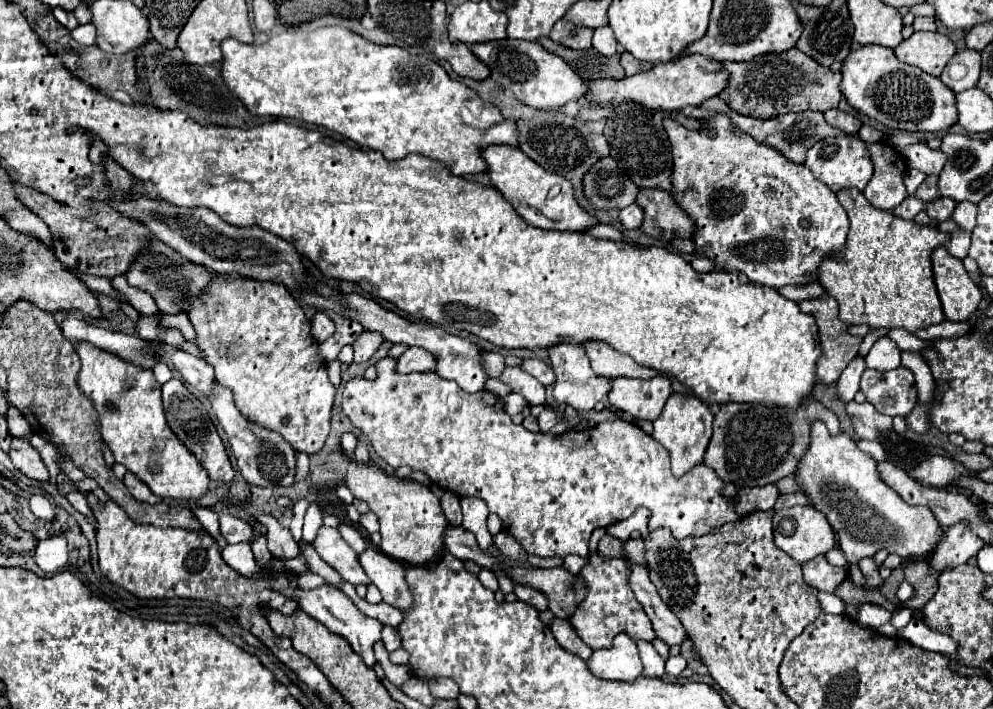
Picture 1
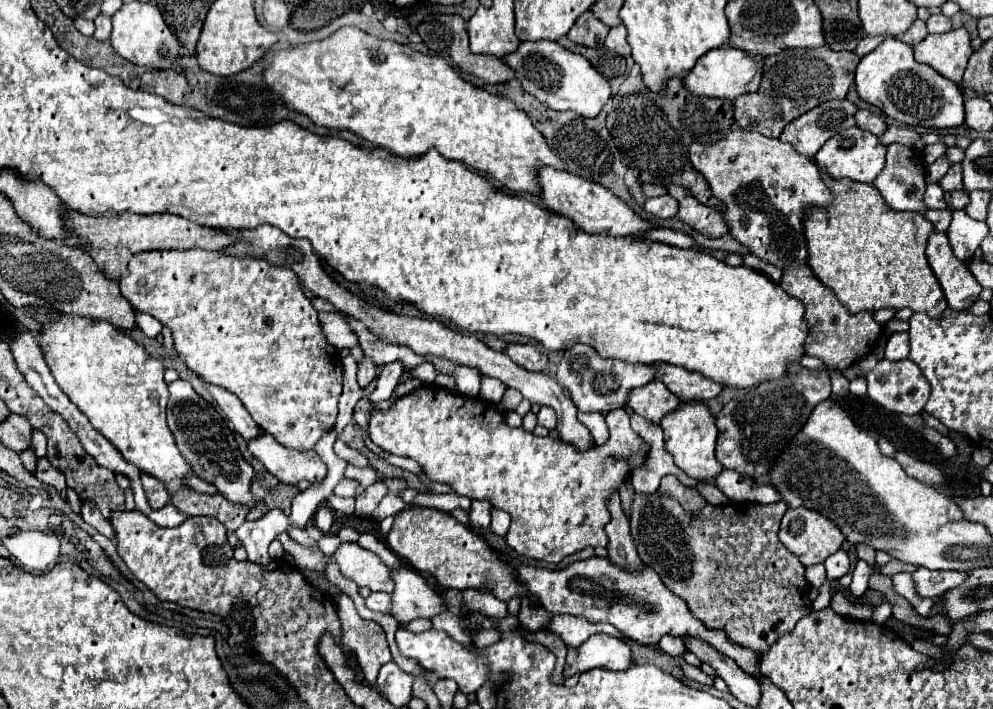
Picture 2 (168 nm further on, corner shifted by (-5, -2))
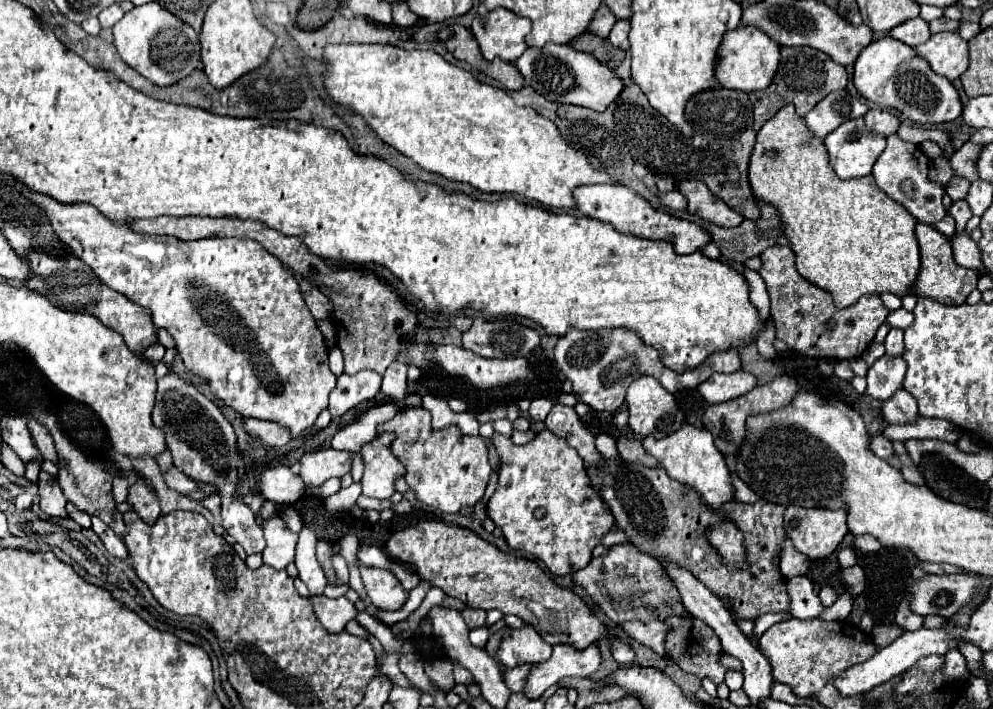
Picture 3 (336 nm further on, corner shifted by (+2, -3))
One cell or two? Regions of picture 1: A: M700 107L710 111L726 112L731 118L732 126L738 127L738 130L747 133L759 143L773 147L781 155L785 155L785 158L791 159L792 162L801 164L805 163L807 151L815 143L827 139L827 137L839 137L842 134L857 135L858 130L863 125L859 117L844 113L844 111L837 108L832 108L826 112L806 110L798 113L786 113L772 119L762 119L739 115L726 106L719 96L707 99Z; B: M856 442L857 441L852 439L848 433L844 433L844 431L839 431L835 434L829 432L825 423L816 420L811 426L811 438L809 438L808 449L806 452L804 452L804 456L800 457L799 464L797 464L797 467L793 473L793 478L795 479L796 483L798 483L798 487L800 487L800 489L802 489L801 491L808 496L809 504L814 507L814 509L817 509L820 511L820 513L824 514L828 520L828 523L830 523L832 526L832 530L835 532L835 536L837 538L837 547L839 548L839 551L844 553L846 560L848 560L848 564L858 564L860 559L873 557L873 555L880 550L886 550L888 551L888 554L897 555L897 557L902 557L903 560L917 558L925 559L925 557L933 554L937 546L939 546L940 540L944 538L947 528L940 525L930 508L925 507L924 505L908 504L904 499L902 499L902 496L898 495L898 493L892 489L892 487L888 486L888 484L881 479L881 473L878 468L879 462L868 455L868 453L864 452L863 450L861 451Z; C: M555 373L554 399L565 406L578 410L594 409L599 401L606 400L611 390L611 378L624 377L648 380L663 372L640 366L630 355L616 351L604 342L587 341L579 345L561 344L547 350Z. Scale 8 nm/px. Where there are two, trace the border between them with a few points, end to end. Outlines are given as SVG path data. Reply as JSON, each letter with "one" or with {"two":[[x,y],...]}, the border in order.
{"A":{"two":[[824,112],[824,117],[843,133]]},"B":"one","C":{"two":[[581,346],[591,368],[597,373],[610,378]]}}

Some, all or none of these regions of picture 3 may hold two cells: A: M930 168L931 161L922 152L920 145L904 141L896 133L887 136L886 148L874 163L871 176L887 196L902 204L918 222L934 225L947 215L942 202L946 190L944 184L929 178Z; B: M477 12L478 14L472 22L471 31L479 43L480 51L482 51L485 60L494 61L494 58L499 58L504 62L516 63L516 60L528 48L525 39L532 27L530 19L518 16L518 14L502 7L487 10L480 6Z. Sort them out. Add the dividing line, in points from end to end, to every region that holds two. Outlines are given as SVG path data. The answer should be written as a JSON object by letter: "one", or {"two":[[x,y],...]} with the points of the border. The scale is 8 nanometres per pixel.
{"A":"one","B":"one"}

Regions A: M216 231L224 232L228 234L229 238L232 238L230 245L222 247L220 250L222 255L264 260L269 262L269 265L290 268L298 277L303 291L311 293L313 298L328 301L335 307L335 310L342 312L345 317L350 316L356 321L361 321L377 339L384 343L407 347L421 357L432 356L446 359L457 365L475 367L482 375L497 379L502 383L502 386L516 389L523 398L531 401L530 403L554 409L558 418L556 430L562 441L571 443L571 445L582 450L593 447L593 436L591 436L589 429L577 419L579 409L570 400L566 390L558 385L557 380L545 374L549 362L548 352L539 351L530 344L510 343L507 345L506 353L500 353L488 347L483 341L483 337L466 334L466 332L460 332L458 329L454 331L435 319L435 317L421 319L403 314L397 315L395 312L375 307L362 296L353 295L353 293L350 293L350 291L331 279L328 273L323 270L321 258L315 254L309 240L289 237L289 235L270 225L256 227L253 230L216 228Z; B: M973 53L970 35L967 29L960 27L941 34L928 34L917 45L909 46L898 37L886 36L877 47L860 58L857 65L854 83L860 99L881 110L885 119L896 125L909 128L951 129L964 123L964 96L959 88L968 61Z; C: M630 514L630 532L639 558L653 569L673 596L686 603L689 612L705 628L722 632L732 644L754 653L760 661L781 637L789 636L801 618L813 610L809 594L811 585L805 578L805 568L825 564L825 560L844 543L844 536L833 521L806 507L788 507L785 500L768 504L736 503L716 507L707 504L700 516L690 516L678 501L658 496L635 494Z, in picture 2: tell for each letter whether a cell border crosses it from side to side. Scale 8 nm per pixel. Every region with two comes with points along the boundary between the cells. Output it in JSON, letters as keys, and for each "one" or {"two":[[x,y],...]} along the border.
{"A":{"two":[[505,354],[523,368],[532,372],[544,373]]},"B":{"two":[[912,46],[913,57],[917,61],[934,68],[946,78],[957,83]]},"C":{"two":[[788,507],[782,514],[779,523],[778,539],[805,567]]}}

